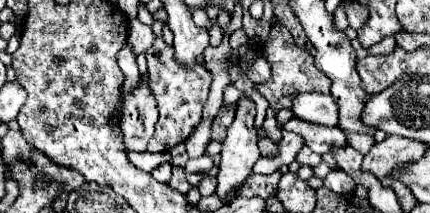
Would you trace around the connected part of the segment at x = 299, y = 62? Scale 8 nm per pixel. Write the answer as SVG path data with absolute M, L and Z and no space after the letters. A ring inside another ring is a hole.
M277 24L277 26L271 28L271 38L265 42L263 54L265 54L267 62L271 64L273 76L265 84L259 84L255 88L269 100L269 104L271 104L271 108L275 112L279 112L281 108L291 108L291 100L293 100L295 94L301 94L301 92L323 92L323 94L329 94L331 80L323 72L319 72L315 68L311 52L305 50L305 48L299 48L293 42L291 32L283 24Z

